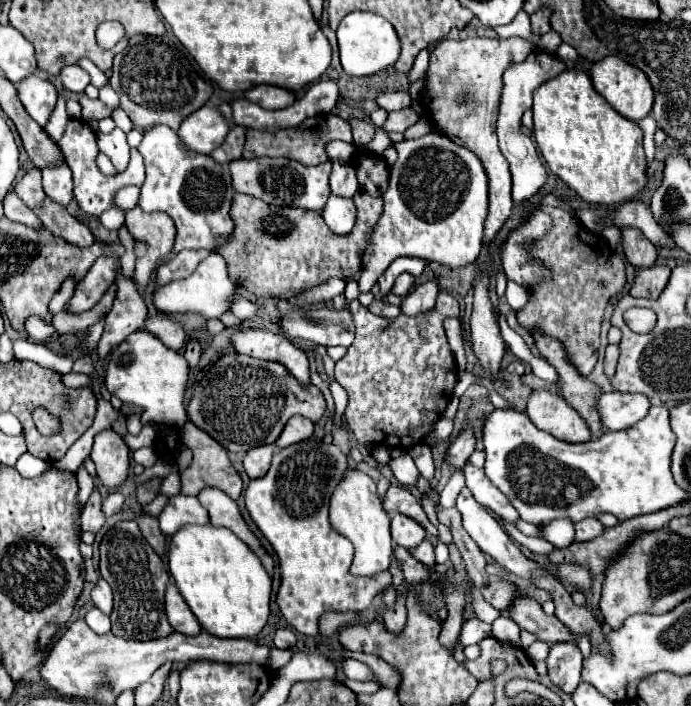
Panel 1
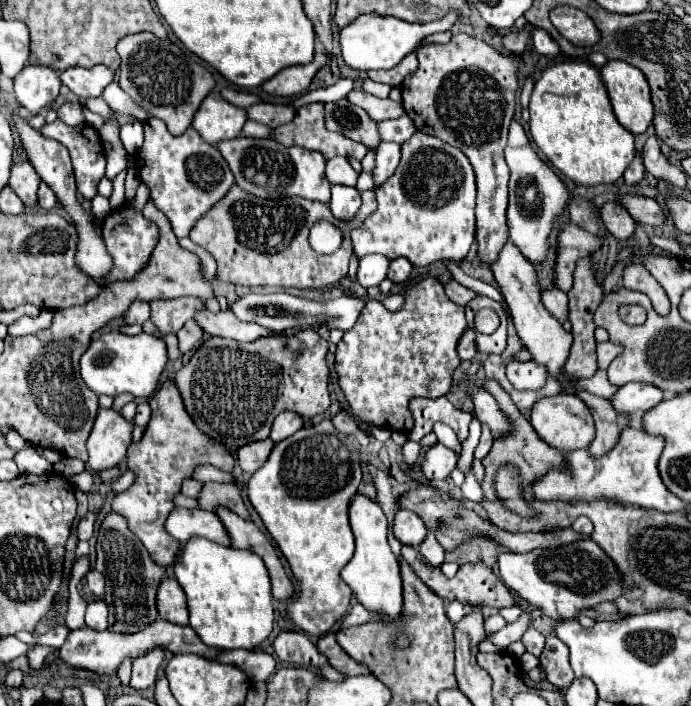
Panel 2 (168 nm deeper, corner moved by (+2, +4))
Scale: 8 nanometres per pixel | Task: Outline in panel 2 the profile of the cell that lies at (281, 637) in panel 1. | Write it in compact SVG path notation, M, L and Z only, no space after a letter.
M281 632L273 642L275 654L281 662L293 664L309 664L309 668L317 668L319 664L327 664L327 658L315 648L313 642L303 632Z

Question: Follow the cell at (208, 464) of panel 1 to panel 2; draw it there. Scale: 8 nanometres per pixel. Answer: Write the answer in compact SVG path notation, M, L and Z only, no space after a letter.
M207 482L203 486L203 492L199 496L199 506L203 510L209 510L209 512L215 512L219 506L223 508L229 508L231 512L239 514L241 518L245 520L251 520L245 504L243 504L243 498L239 494L239 488L237 484L217 484L217 482Z

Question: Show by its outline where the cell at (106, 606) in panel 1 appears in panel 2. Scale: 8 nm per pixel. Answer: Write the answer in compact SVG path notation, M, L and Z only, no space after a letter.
M91 568L91 570L85 574L85 580L87 580L89 590L91 590L95 596L103 596L103 592L105 592L105 578L101 576L101 572L97 572L95 568Z

